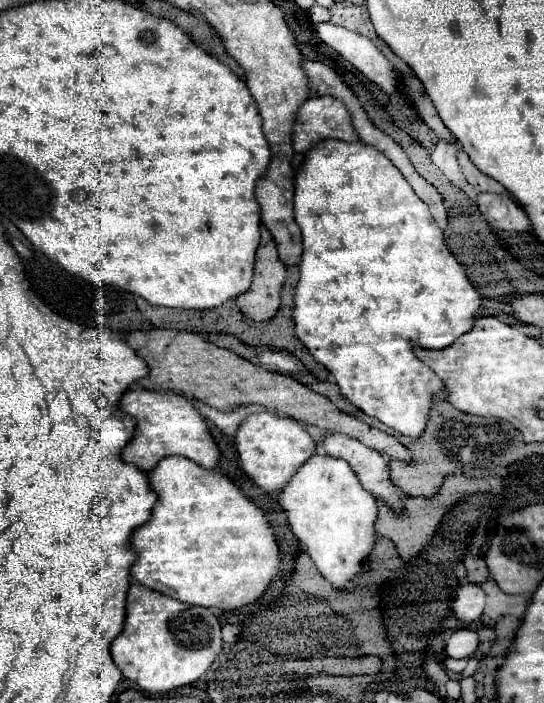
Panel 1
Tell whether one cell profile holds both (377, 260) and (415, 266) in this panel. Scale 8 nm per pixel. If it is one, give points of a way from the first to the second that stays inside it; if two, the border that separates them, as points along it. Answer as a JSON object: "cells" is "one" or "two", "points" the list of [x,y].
{"cells":"one","points":[[389,270],[416,264]]}

